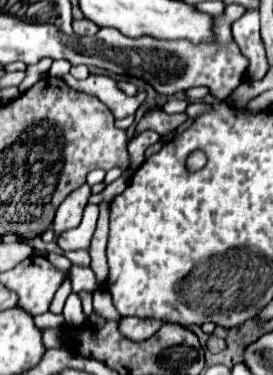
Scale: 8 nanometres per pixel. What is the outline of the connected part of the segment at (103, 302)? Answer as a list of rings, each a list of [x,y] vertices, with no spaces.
[[[96,289],[94,291],[94,311],[106,319],[122,319],[122,315],[116,311],[112,303],[112,295],[106,293],[106,289]]]

